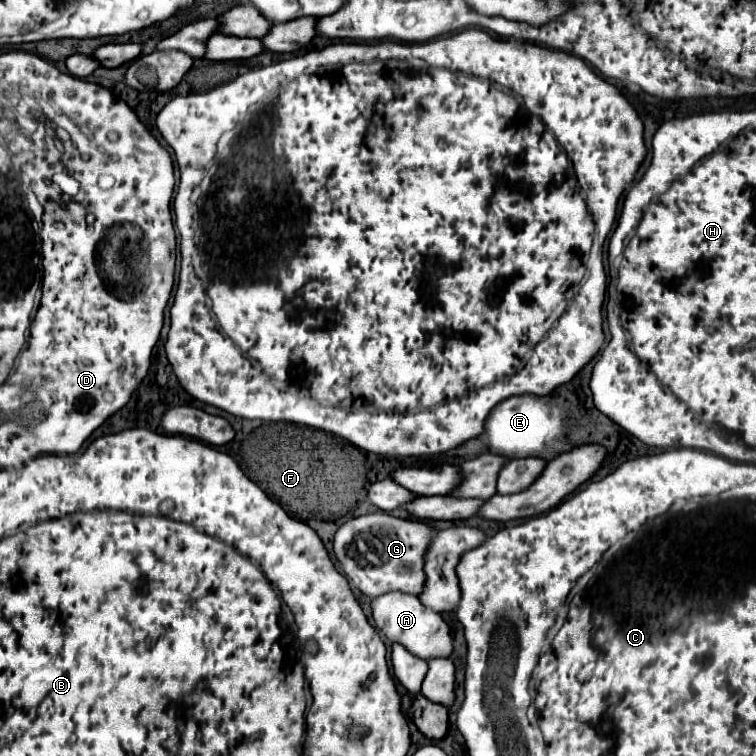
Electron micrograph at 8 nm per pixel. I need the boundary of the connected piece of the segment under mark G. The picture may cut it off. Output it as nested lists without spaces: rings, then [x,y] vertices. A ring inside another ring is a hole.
[[[375,512],[345,522],[335,534],[333,552],[341,562],[345,576],[353,580],[353,586],[371,600],[393,590],[419,596],[427,578],[423,570],[425,554],[433,536],[435,528],[421,520],[395,518],[387,512]]]

